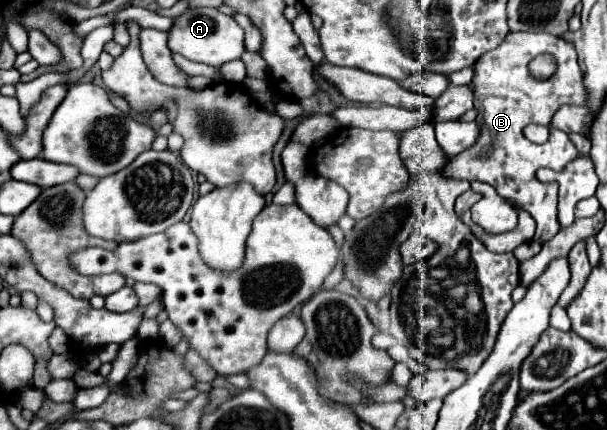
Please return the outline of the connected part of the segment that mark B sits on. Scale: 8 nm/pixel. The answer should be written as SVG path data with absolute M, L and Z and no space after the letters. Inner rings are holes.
M509 33L499 47L479 57L479 61L473 65L473 71L475 73L469 87L475 95L473 103L479 111L477 125L481 127L481 135L473 147L451 157L441 169L441 175L449 179L489 183L503 199L515 203L535 219L535 241L545 243L559 233L559 221L555 221L557 185L555 181L541 183L535 173L541 167L549 167L553 171L563 169L563 165L575 157L577 149L563 131L549 127L549 141L535 145L523 135L523 129L529 123L549 125L551 113L555 113L559 105L583 103L583 81L577 65L575 45L549 33ZM539 53L551 53L559 65L557 73L547 81L537 81L527 69L529 61Z

